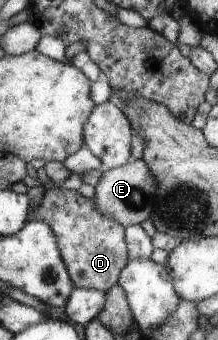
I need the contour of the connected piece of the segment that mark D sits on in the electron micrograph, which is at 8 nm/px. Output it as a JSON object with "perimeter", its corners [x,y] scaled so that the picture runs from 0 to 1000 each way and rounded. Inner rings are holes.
{"perimeter":[[[266,544],[248,559],[170,562],[188,582],[161,618],[161,644],[216,650],[266,703],[284,762],[303,774],[344,841],[422,847],[486,862],[514,841],[541,835],[564,788],[592,762],[578,718],[573,665],[500,638],[477,638],[454,621],[445,594],[381,579],[362,565]]]}

